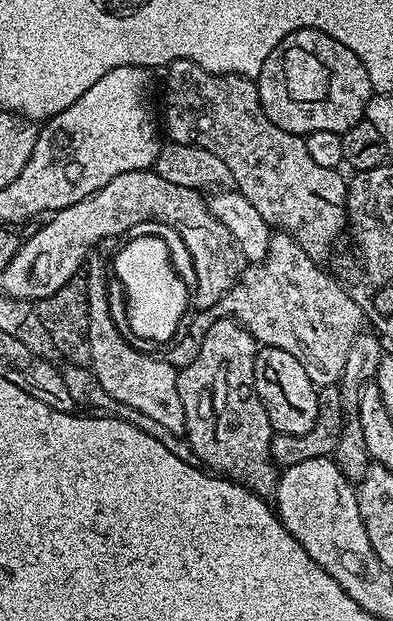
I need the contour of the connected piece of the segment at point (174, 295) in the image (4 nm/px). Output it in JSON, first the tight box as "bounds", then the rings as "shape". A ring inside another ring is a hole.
{"bounds":[112,234,190,344],"shape":[[[140,234],[134,238],[129,237],[124,243],[126,243],[118,252],[115,260],[114,260],[114,268],[112,264],[112,270],[114,273],[114,270],[116,272],[116,276],[121,284],[121,286],[124,288],[124,292],[126,294],[126,302],[128,304],[128,324],[133,332],[133,334],[142,339],[146,340],[148,342],[164,342],[163,344],[169,343],[170,341],[173,341],[177,334],[179,333],[179,326],[182,322],[182,318],[186,312],[186,308],[189,309],[190,306],[190,290],[189,287],[185,286],[183,280],[180,278],[179,274],[176,272],[176,268],[172,262],[172,250],[170,248],[169,242],[162,236],[158,234]]]}

